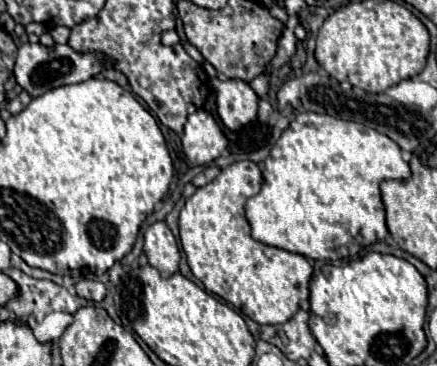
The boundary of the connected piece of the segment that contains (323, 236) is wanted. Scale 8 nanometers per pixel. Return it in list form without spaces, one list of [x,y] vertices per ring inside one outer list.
[[[297,114],[263,162],[263,186],[259,194],[245,204],[251,236],[267,246],[283,248],[313,260],[339,262],[353,258],[363,248],[385,240],[389,234],[379,184],[383,180],[405,180],[409,176],[409,164],[401,158],[401,148],[389,136],[365,124],[333,118],[329,114]]]

